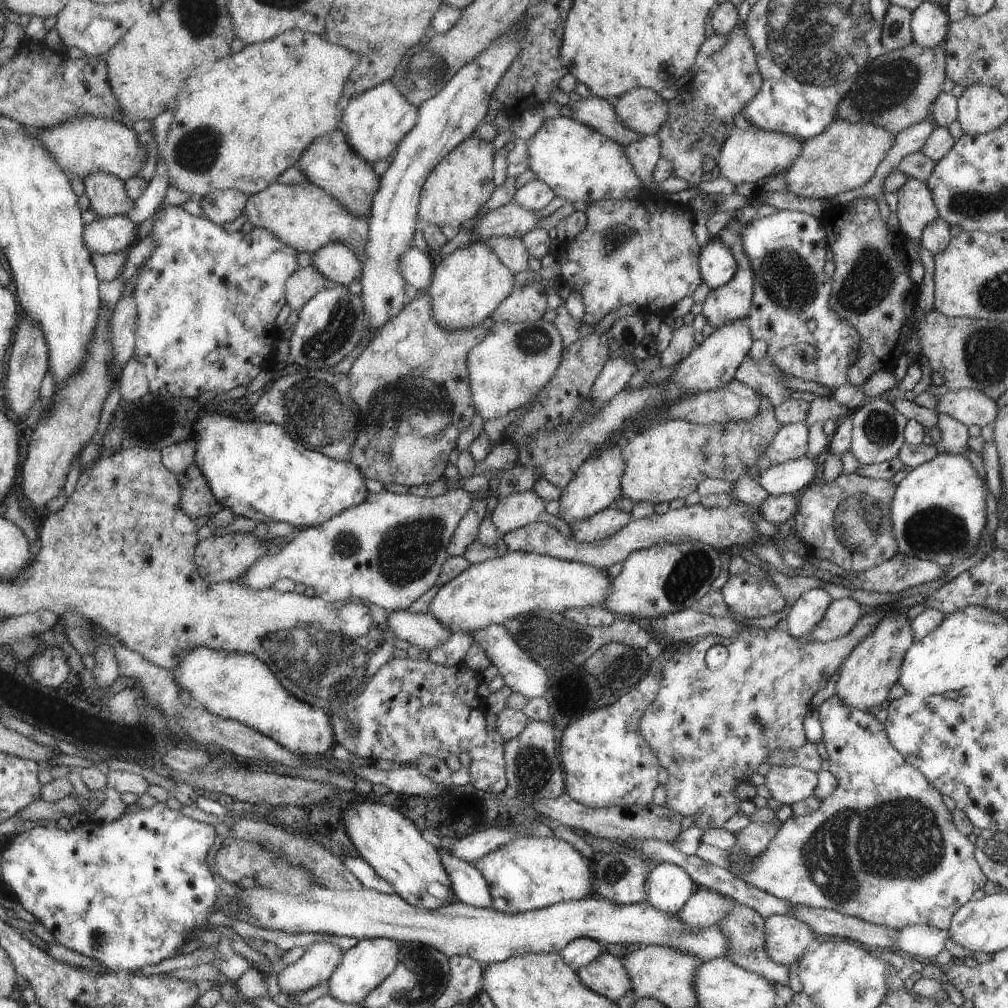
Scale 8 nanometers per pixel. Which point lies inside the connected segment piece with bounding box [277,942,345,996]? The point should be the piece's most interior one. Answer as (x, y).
(320, 959)

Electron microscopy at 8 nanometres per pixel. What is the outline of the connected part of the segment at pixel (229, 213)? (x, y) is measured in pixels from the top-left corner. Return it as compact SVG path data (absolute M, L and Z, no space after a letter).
M235 189L211 190L198 199L203 217L216 225L231 222L241 215L248 195Z

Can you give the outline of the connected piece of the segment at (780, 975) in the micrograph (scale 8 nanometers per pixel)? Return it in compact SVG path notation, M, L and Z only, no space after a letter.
M735 903L730 904L730 910L720 918L716 926L721 928L723 935L729 939L729 950L723 958L729 960L742 970L761 975L769 982L774 982L780 986L789 986L789 970L784 965L773 963L764 945L764 919L746 905Z

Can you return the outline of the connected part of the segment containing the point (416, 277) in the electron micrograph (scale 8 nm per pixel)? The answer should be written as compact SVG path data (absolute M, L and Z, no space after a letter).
M412 247L398 258L397 268L403 279L422 293L429 287L434 260L434 254Z

